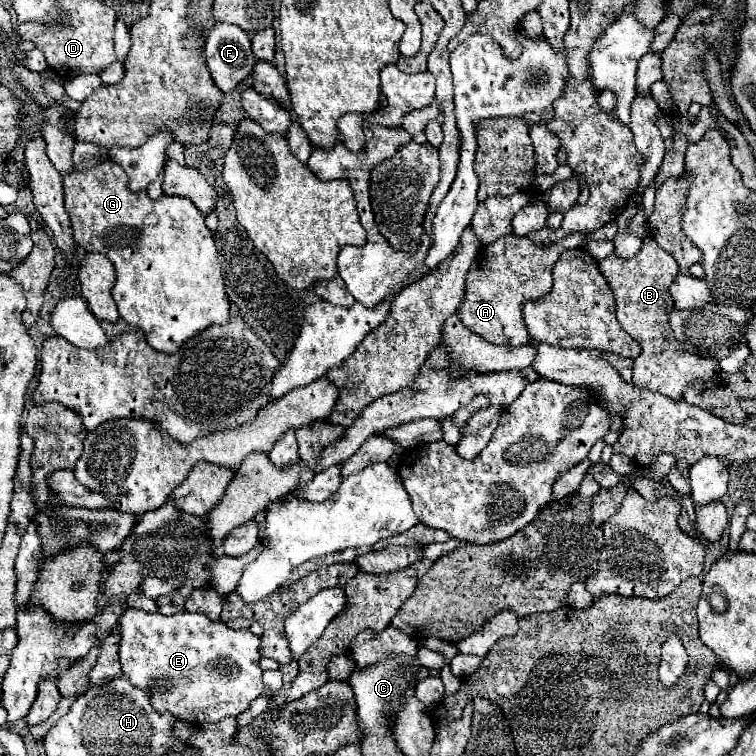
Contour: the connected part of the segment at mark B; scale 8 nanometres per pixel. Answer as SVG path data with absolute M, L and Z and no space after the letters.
M650 236L644 238L644 244L640 252L636 252L636 256L620 260L620 256L612 252L612 256L606 256L598 262L598 268L616 296L616 312L620 326L630 336L634 336L634 340L642 348L642 354L634 360L634 384L666 394L670 398L680 398L682 390L686 390L698 378L710 380L716 372L720 372L718 360L712 360L710 356L700 356L698 352L688 352L674 338L674 332L668 324L668 316L674 310L670 284L678 274L678 264Z

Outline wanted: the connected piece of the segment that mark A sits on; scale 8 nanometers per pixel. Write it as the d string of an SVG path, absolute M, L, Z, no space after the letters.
M512 234L498 238L498 242L490 244L484 250L484 256L480 256L480 264L477 264L476 258L468 270L466 296L460 308L462 324L474 334L498 346L506 344L516 348L520 344L528 344L530 336L522 320L522 304L550 292L552 268L556 260L562 256L562 252L580 248L582 242L584 234L568 234L566 238L550 246L536 246L532 240Z

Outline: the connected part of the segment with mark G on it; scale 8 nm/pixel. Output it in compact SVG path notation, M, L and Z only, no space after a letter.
M102 160L88 170L76 170L64 176L64 192L76 244L86 252L104 254L114 264L116 282L112 296L118 312L130 326L140 328L146 334L152 348L164 354L174 354L200 330L228 322L230 300L224 290L216 242L204 224L204 214L200 214L188 198L162 196L158 200L150 200L146 190L132 192L128 188L126 172L112 160Z

